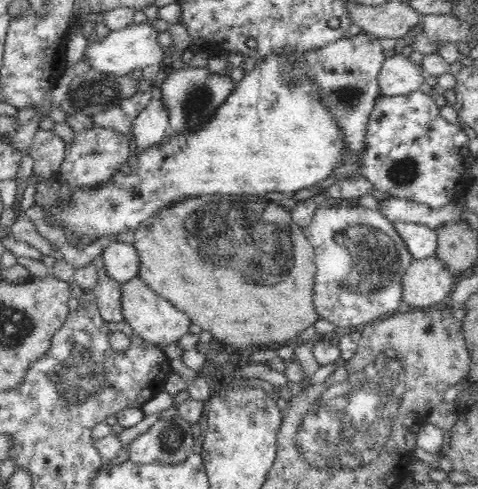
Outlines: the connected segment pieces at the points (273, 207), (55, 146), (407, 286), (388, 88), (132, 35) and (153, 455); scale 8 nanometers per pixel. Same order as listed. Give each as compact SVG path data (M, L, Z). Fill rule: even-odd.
M230 194L210 195L193 199L185 199L180 203L172 204L166 209L160 209L154 215L148 217L138 224L133 231L134 242L132 244L140 251L140 277L152 287L156 293L160 293L164 298L172 301L176 308L182 312L188 313L192 324L199 325L202 330L208 330L218 340L220 344L229 348L252 348L252 346L283 346L293 344L302 332L312 328L318 320L322 320L322 315L316 309L314 303L314 294L316 294L316 261L314 261L313 246L305 238L303 228L292 220L291 210L282 208L279 204L274 204L270 200L264 200L264 197L258 198L258 195ZM242 268L250 268L250 276L242 272Z
M38 130L28 149L28 154L33 158L33 174L43 180L57 178L68 145L52 130Z
M436 255L424 260L413 259L401 276L404 305L420 309L448 303L456 282L457 278Z
M401 54L385 57L378 76L380 95L403 96L419 90L425 82L424 71L421 65L413 61Z
M148 21L139 24L132 23L122 30L109 32L102 42L94 42L94 44L87 42L87 44L84 55L90 67L116 76L136 75L149 66L163 68L164 60L166 60L166 50L160 44L160 31Z
M180 415L174 418L159 418L155 424L145 433L140 434L128 445L129 459L144 464L152 463L178 463L198 447L196 438L192 435L190 422L184 420Z

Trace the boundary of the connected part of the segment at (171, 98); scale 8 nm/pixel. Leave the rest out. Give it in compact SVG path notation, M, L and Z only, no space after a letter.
M184 66L180 70L173 70L168 74L161 86L162 103L168 111L169 128L168 139L177 135L196 134L202 131L216 116L216 112L233 96L236 82L229 76L230 72L220 74L210 72L207 66Z

